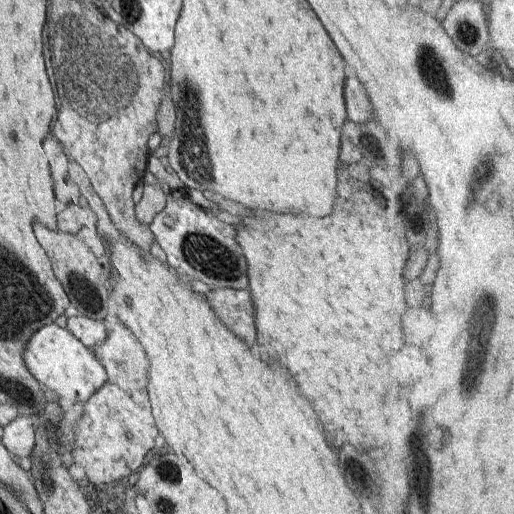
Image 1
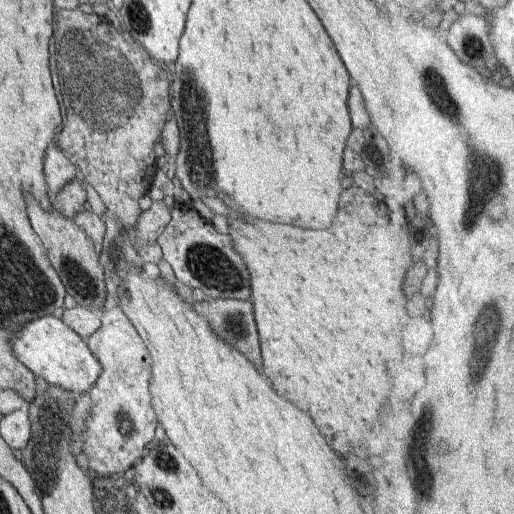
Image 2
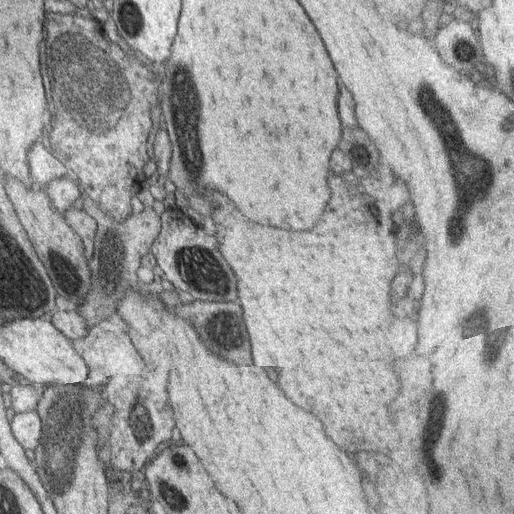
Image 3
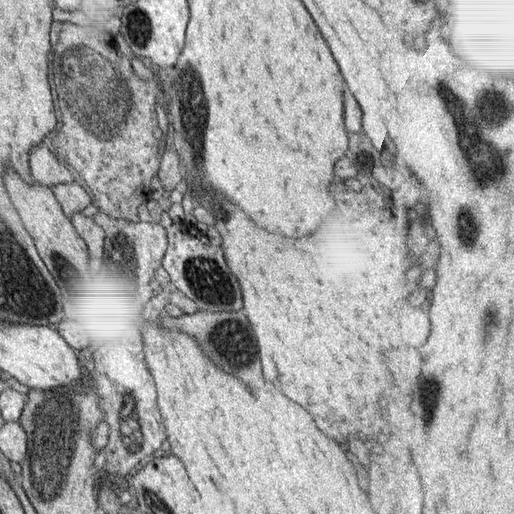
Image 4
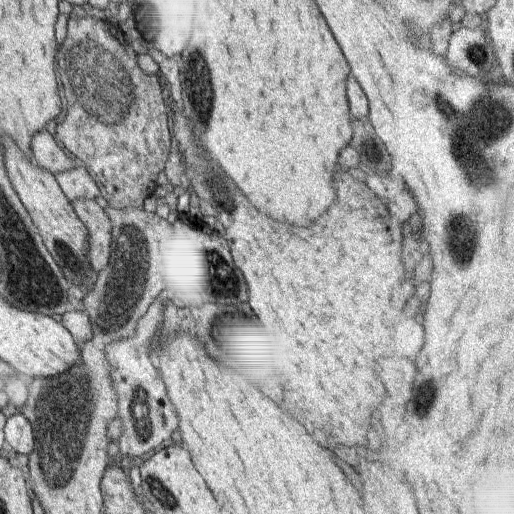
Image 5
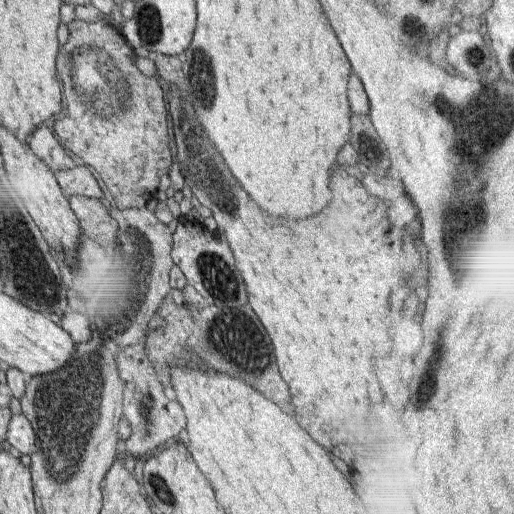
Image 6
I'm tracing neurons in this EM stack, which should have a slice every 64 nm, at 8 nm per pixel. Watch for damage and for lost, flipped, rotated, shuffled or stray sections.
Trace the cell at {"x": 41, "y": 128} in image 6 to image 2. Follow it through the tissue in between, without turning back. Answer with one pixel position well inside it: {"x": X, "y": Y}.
{"x": 58, "y": 168}

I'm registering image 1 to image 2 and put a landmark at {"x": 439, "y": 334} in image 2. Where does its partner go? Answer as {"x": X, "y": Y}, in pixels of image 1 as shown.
{"x": 435, "y": 324}

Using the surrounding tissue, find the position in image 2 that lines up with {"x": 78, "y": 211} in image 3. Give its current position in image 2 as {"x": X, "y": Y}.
{"x": 89, "y": 210}

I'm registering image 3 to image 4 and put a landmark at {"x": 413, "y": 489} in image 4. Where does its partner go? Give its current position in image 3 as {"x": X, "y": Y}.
{"x": 419, "y": 498}

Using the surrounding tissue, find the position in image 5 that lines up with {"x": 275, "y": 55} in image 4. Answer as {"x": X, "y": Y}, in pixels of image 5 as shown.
{"x": 280, "y": 45}

